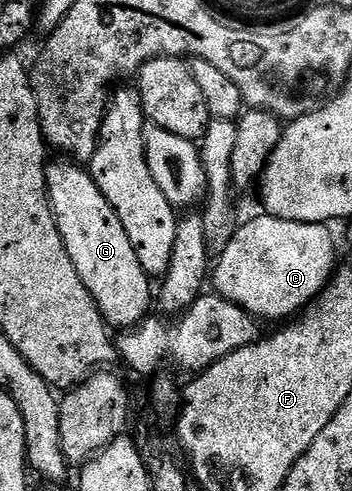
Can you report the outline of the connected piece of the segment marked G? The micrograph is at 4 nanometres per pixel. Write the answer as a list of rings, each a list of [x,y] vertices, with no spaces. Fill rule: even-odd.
[[[57,159],[45,170],[49,202],[55,215],[55,223],[63,235],[67,255],[83,279],[83,287],[95,299],[99,311],[114,330],[124,331],[145,320],[151,309],[155,293],[149,285],[151,278],[143,271],[135,247],[119,223],[119,215],[103,199],[103,191],[93,182],[93,176],[80,164],[69,159]],[[150,305],[150,309],[149,309]],[[117,328],[117,329],[116,329]]]

